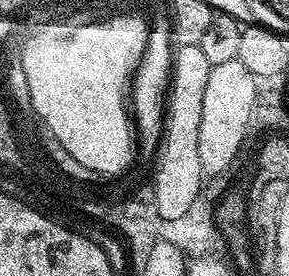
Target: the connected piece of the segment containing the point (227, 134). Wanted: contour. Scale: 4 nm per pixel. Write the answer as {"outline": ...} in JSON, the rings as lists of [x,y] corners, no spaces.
{"outline":[[[236,58],[210,66],[207,88],[203,88],[203,117],[199,119],[199,164],[206,179],[230,169],[245,142],[249,121],[254,121],[255,106],[255,75],[247,72],[241,61]]]}

